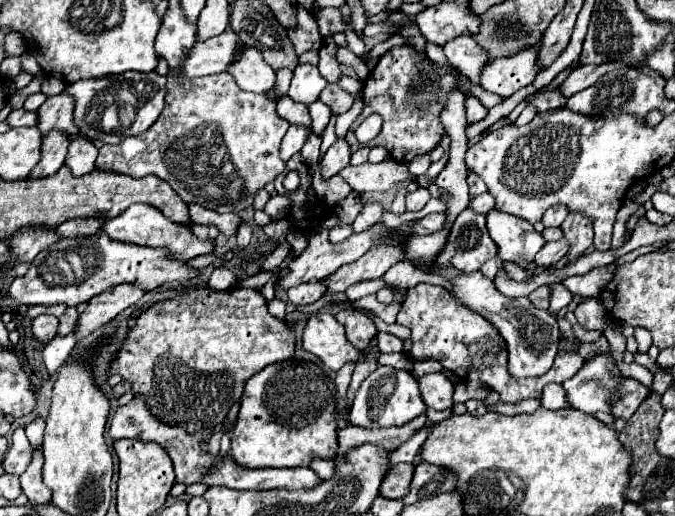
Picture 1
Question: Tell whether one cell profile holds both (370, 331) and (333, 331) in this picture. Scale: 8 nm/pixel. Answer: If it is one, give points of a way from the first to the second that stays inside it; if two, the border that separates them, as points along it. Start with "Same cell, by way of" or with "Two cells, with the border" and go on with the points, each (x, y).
Two cells, with the border (334, 311), (338, 323), (345, 327), (348, 341), (356, 349), (364, 353)

